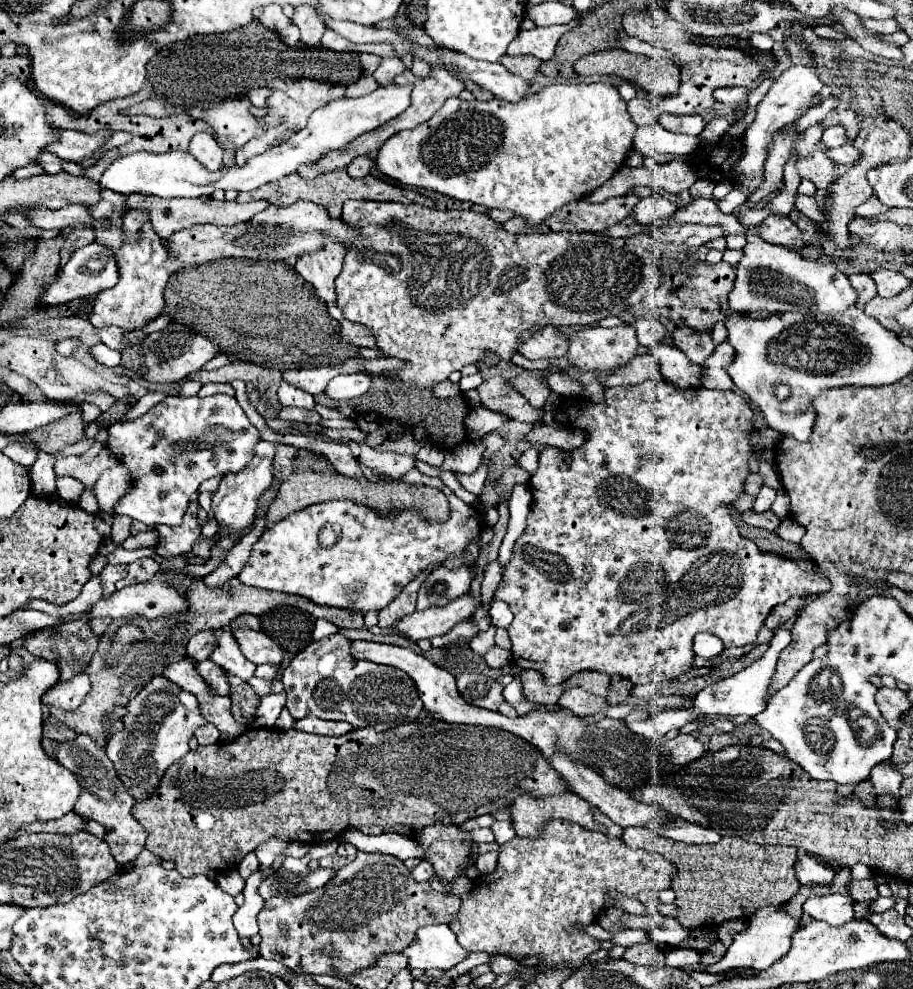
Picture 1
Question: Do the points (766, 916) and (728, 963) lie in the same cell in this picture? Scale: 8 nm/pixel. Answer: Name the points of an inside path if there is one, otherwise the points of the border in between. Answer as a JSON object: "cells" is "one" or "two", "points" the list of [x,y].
{"cells":"one","points":[[754,942]]}

